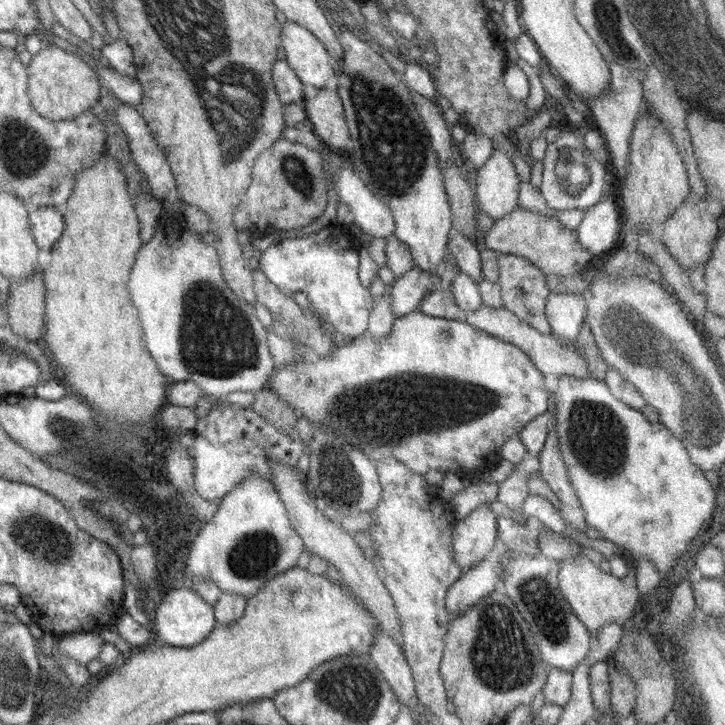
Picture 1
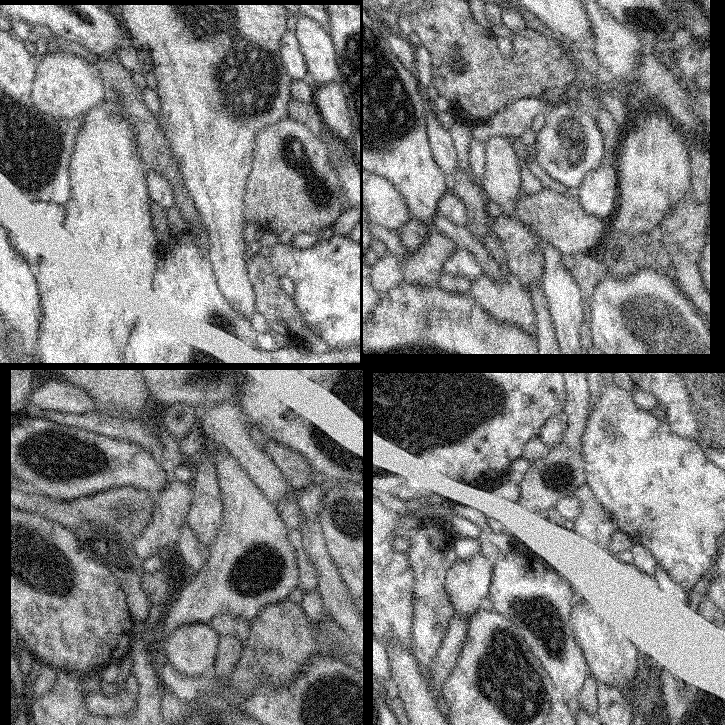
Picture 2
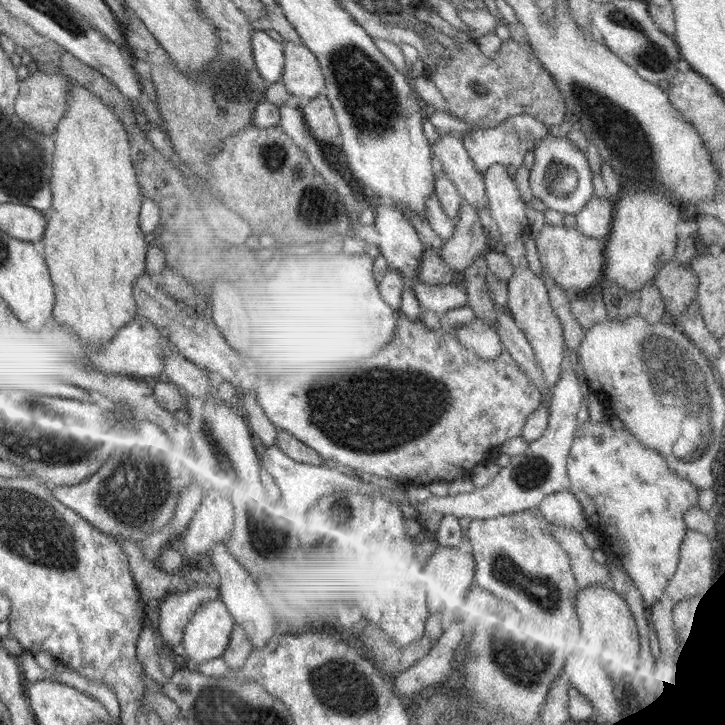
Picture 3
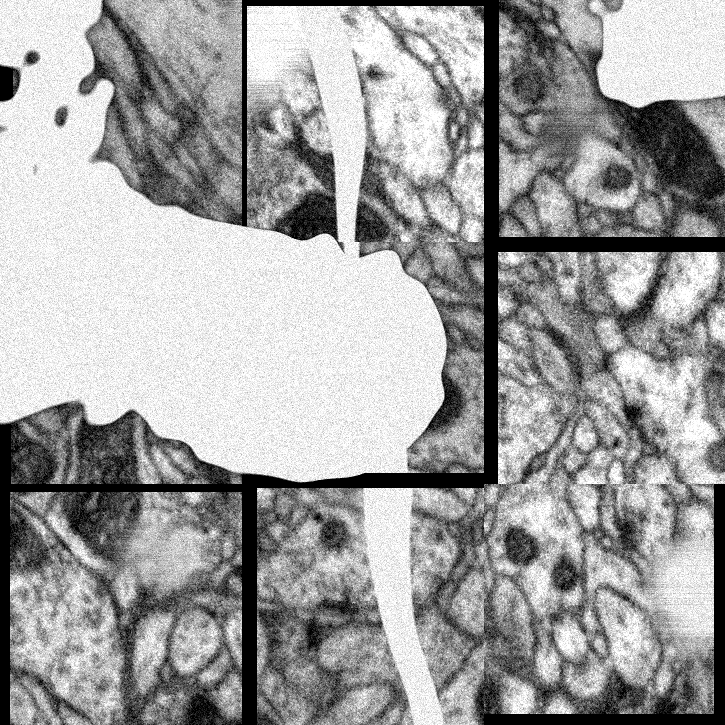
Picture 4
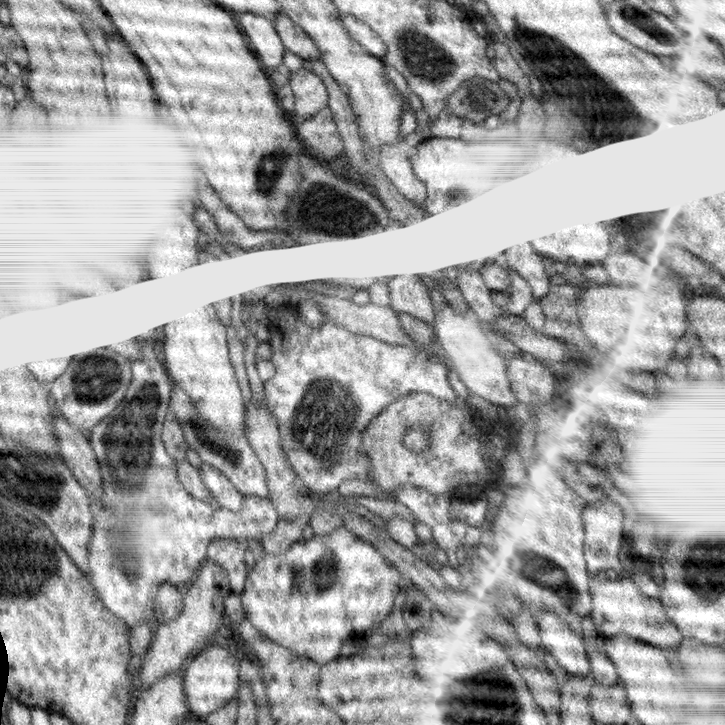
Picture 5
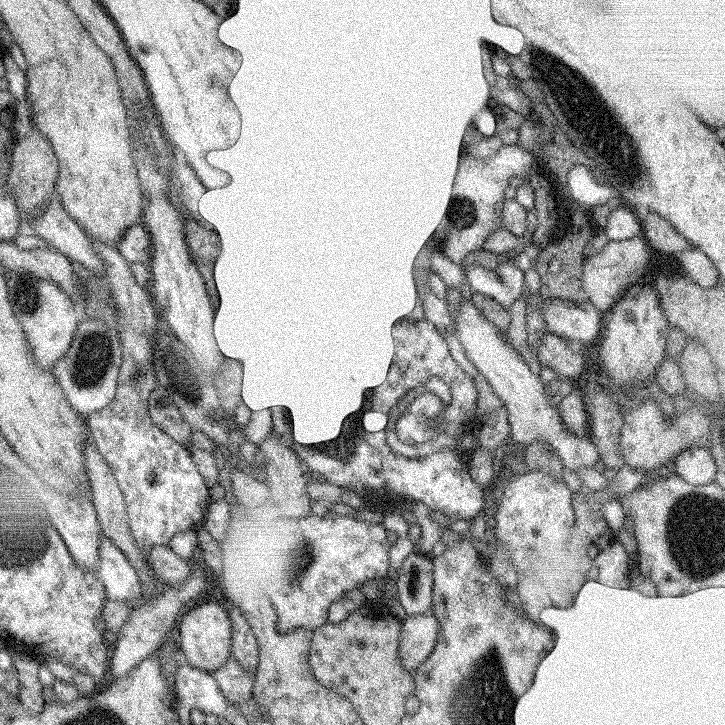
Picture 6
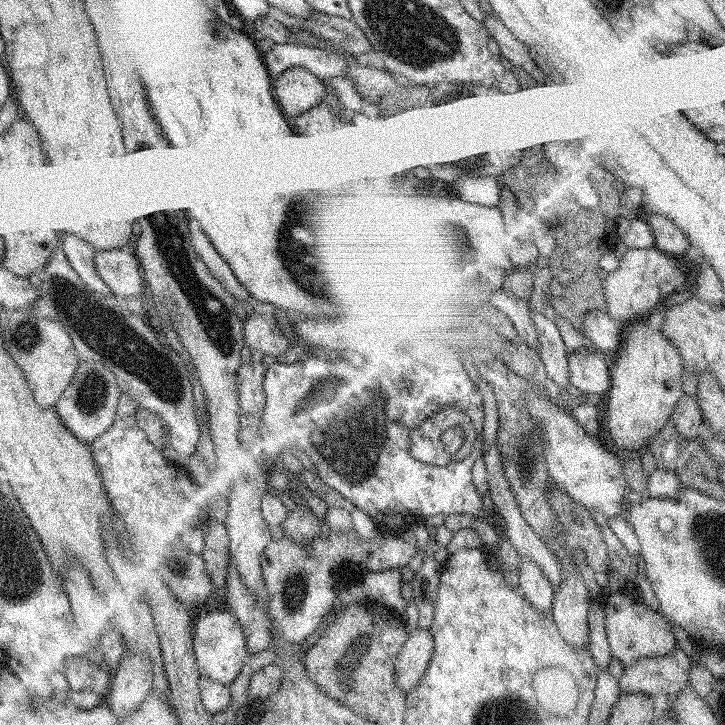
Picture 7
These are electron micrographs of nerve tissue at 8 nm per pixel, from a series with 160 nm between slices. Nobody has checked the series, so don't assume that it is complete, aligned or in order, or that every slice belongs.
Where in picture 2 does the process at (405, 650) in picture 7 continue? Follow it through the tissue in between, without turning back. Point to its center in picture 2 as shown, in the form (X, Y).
(467, 582)

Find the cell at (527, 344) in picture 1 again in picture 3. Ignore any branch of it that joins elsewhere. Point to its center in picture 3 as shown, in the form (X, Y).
(484, 341)

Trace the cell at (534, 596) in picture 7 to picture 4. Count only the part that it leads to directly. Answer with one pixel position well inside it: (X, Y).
(573, 642)

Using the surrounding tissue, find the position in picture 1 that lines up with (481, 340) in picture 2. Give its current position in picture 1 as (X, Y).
(484, 368)

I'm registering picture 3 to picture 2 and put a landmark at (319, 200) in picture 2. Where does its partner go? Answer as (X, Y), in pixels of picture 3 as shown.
(307, 204)

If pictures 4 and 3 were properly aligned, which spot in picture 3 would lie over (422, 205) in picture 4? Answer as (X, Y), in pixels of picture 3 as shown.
(400, 198)

